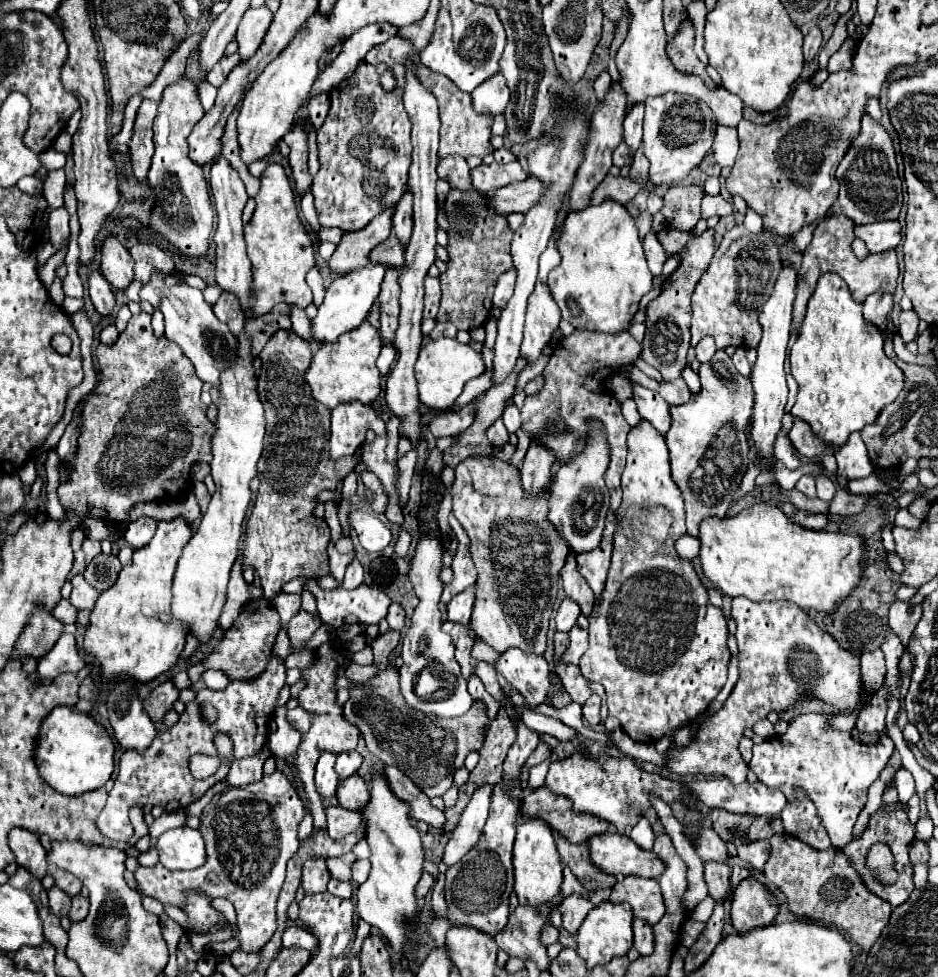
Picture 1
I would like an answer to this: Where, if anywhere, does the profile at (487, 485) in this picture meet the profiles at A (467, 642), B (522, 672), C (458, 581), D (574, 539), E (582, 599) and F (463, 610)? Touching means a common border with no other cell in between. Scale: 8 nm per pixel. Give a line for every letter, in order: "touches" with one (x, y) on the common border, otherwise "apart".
A: touches (473, 631)
B: touches (521, 650)
C: touches (468, 546)
D: touches (553, 525)
E: touches (559, 571)
F: touches (473, 604)

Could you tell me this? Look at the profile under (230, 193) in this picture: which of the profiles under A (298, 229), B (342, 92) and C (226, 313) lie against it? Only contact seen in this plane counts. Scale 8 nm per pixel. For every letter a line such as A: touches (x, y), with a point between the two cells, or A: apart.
A: touches (250, 265)
B: apart
C: touches (235, 296)

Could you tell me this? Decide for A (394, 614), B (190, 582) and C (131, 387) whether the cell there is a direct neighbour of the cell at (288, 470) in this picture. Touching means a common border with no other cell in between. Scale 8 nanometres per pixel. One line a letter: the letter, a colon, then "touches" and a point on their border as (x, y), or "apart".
A: apart
B: touches (264, 424)
C: apart

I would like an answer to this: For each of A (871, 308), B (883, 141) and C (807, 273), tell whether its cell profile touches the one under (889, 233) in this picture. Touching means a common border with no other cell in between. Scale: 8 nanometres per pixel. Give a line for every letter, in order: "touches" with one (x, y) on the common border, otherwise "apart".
A: apart
B: touches (876, 222)
C: touches (883, 251)

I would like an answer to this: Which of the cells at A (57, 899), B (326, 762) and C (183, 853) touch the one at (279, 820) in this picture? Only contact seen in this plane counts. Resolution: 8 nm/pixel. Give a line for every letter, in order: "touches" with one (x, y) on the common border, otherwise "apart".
A: apart
B: apart
C: touches (192, 868)

